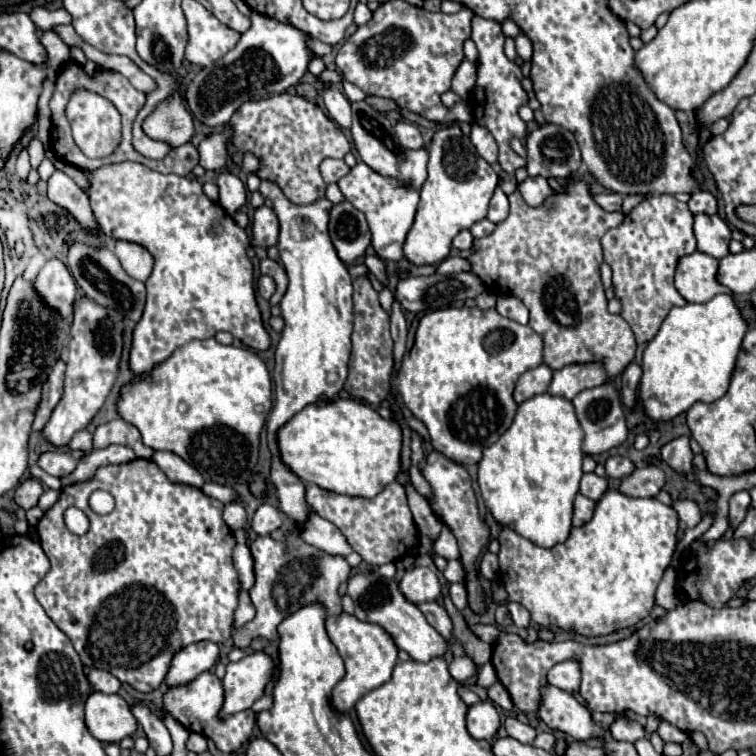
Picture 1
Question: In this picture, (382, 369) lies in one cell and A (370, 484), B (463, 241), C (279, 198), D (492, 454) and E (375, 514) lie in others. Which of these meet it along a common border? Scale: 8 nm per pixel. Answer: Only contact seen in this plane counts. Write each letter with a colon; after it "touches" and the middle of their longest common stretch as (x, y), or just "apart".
A: touches (361, 401)
B: apart
C: touches (350, 336)
D: apart
E: apart

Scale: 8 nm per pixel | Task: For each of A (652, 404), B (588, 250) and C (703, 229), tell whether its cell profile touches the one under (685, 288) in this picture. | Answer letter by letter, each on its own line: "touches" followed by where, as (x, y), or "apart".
A: touches (709, 299)
B: apart
C: touches (707, 254)

